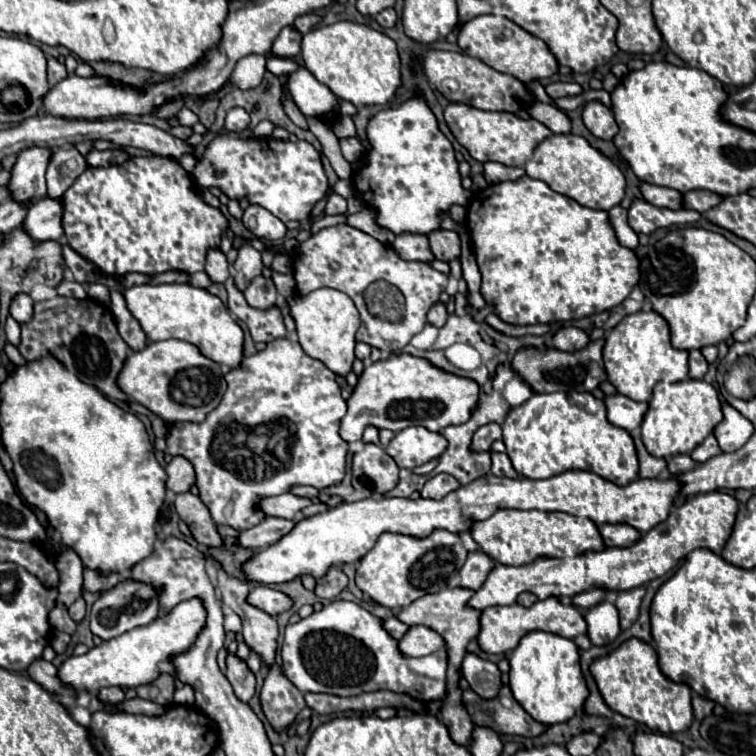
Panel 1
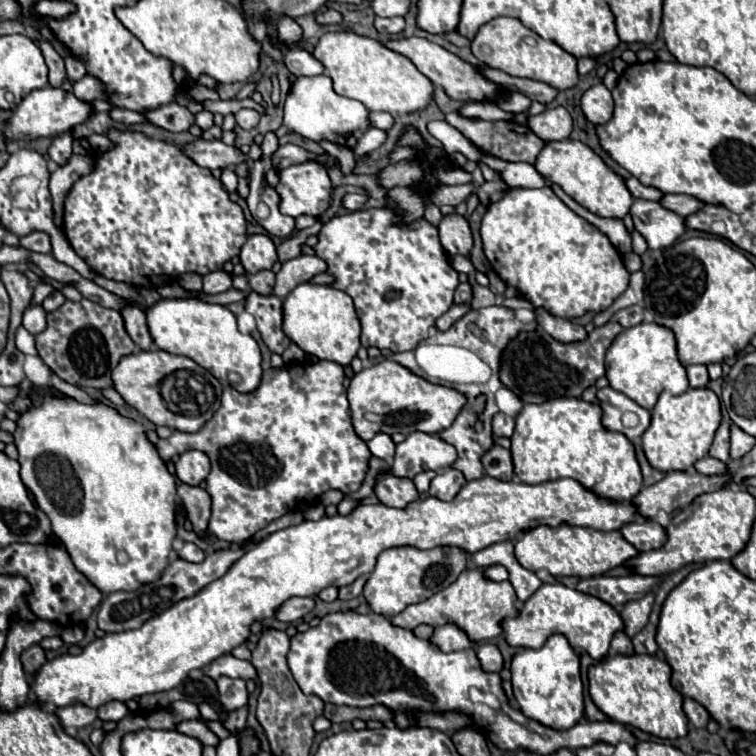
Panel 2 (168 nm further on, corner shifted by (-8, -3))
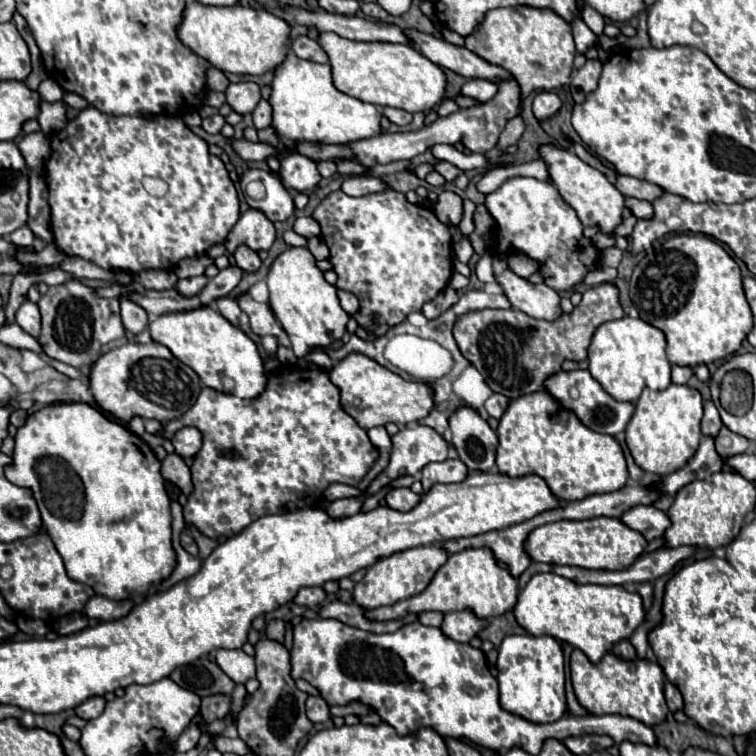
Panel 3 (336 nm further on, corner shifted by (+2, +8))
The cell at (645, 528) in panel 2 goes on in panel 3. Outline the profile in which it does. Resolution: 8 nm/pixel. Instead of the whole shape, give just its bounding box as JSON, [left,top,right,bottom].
[620,506,670,540]

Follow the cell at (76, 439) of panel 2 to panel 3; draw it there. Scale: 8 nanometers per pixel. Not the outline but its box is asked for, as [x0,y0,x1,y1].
[6,402,176,600]

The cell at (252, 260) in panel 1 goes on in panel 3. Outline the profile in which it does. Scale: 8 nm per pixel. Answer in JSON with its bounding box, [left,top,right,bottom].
[224,208,276,254]

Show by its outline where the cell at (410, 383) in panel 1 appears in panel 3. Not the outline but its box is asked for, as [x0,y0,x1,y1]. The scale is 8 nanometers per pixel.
[330,354,432,428]

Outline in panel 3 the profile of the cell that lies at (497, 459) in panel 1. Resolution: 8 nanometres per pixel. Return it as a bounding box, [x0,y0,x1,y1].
[450,408,498,472]

